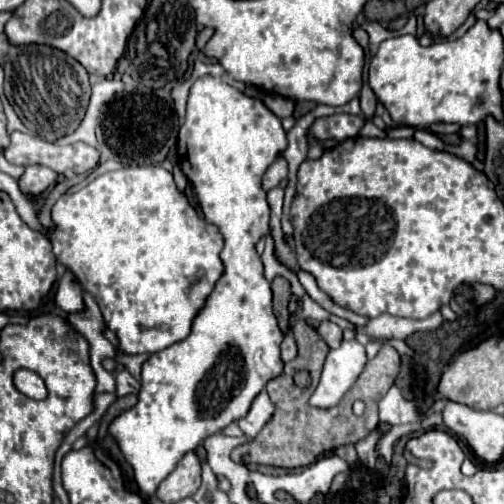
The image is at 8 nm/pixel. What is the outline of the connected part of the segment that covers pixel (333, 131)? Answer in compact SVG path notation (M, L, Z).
M333 114L321 120L315 120L315 124L311 126L311 138L313 140L327 140L327 138L335 138L335 140L345 140L345 138L353 138L359 134L363 126L363 118L361 116L351 116L351 114Z

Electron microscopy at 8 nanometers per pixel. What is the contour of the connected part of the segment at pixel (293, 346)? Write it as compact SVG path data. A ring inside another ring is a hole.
M287 334L281 344L281 358L283 358L283 362L291 362L295 356L297 356L297 342L291 334Z

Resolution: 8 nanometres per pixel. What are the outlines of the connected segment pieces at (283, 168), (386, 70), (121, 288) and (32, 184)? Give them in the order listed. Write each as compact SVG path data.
M279 156L263 176L263 190L271 190L277 184L283 184L285 178L287 178L287 162L285 162L283 156Z
M477 20L465 36L457 40L445 40L431 46L421 46L415 36L399 36L385 40L371 64L369 84L377 94L379 102L389 110L391 118L403 126L427 128L433 122L455 122L461 126L477 124L487 114L501 120L501 92L499 74L503 68L503 40L499 32L487 28L485 20Z
M133 166L133 168L121 168L121 170L115 170L115 172L101 174L93 182L89 182L85 188L81 188L79 192L75 192L75 194L63 194L55 202L55 206L51 210L51 220L53 220L55 228L45 228L45 236L53 244L55 258L63 266L67 266L75 274L75 278L79 280L79 284L97 300L97 304L101 308L101 314L105 318L107 328L117 334L119 348L125 354L143 354L143 352L153 354L153 352L159 352L163 348L169 348L175 342L185 340L189 336L189 332L191 332L191 324L193 324L195 316L205 306L205 300L209 298L209 294L215 288L215 282L223 276L223 270L225 270L223 268L223 262L219 258L219 252L223 248L223 236L221 236L219 228L215 224L209 224L205 218L201 218L197 214L197 210L187 202L185 194L177 190L175 180L173 180L173 174L167 172L167 170L163 170L163 168L155 168L155 166Z
M35 164L35 166L25 168L25 174L21 176L19 186L21 186L23 194L41 194L51 184L55 184L55 180L57 180L55 170L41 166L41 164Z

